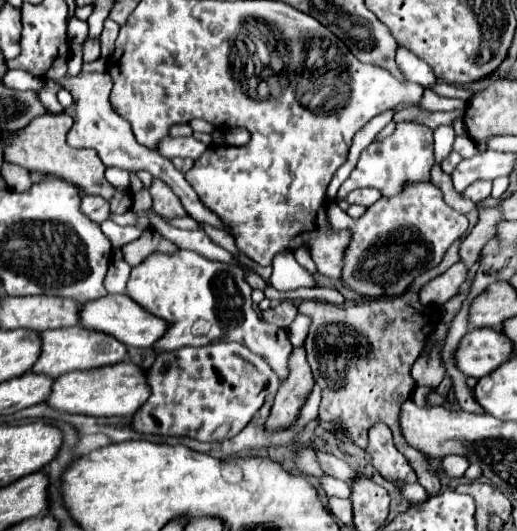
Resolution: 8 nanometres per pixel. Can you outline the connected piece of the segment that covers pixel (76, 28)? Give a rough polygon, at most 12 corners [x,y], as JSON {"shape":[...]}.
{"shape":[[80,19],[68,21],[68,39],[84,43],[88,37],[88,23]]}

